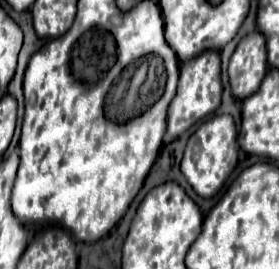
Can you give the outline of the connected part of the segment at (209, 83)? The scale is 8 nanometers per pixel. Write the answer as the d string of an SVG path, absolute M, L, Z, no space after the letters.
M205 50L197 58L191 58L189 62L181 64L181 74L179 74L179 86L173 102L169 104L167 110L167 132L165 132L165 142L171 142L179 138L185 130L189 130L193 124L199 120L211 116L219 104L221 104L221 58L219 52L215 50Z

